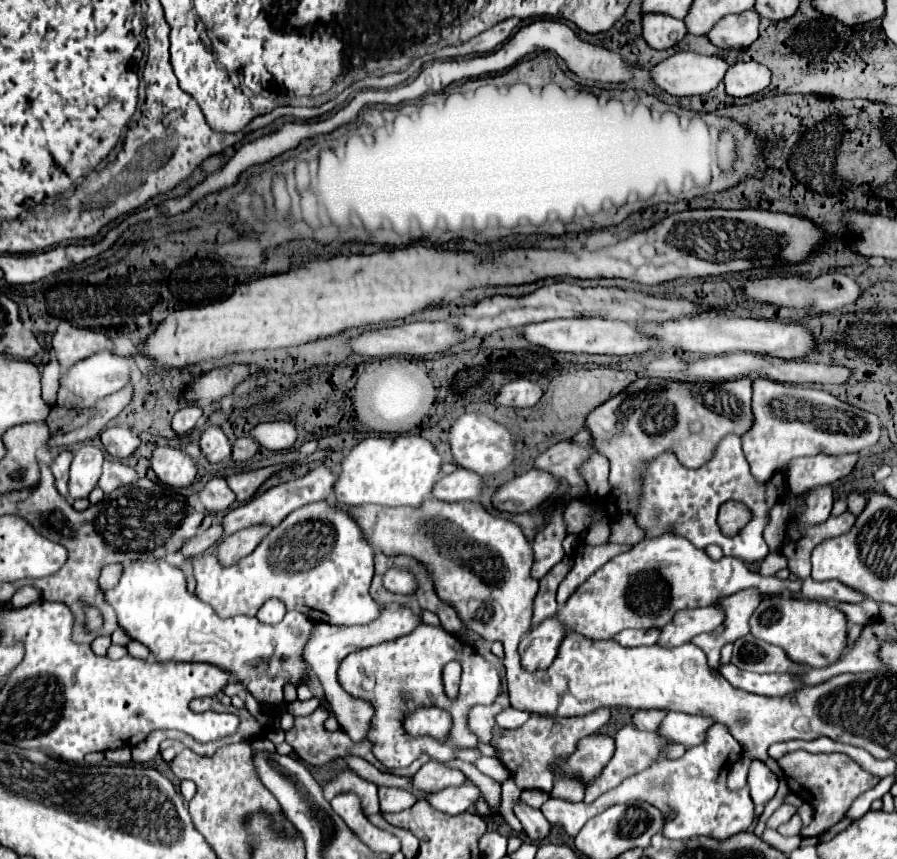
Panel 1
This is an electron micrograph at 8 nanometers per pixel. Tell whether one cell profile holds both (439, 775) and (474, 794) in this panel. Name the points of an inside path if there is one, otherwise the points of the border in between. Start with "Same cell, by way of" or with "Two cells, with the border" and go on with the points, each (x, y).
Two cells, with the border (428, 793), (440, 792), (440, 790), (452, 786), (462, 786), (462, 784), (468, 782)

